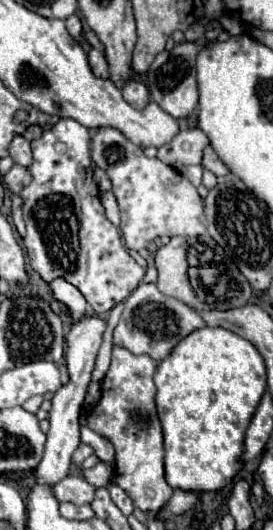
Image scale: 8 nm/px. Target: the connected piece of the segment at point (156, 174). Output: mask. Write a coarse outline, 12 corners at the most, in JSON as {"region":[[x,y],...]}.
{"region":[[118,129],[92,161],[112,181],[124,239],[206,231],[196,187]]}

